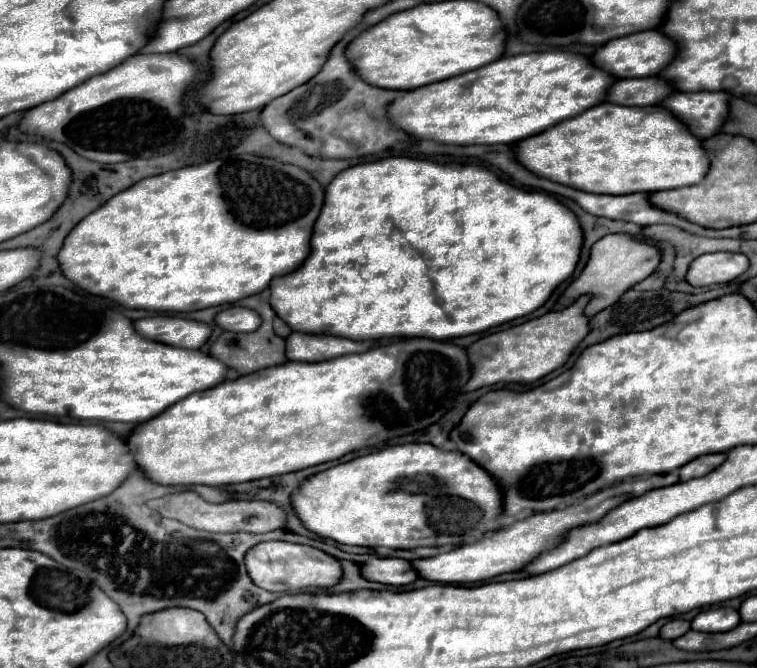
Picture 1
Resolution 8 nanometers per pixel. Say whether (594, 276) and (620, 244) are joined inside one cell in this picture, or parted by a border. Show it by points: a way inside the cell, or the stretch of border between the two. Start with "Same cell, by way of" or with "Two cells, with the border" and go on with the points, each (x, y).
Same cell, by way of (609, 261)

